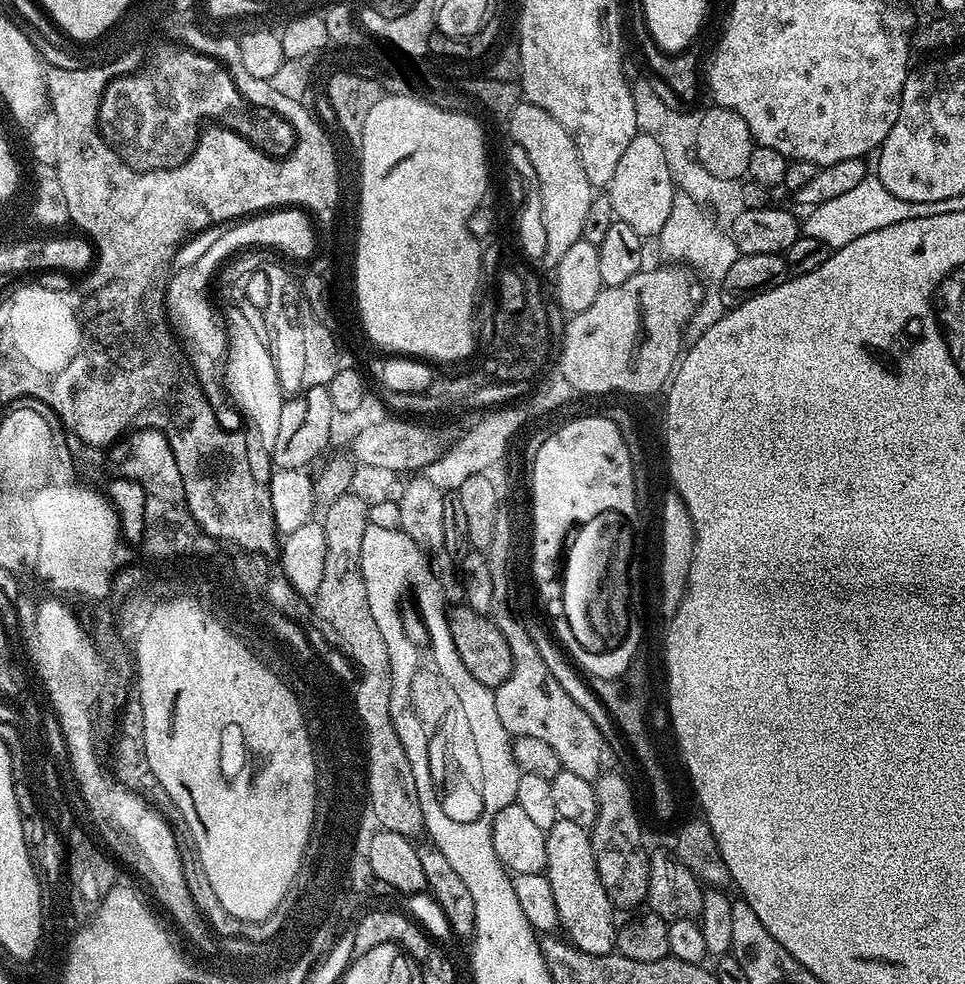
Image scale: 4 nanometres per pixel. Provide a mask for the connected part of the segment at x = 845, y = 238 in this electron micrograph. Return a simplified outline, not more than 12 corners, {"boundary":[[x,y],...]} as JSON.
{"boundary":[[869,174],[811,209],[802,232],[835,250],[886,226],[944,214]]}

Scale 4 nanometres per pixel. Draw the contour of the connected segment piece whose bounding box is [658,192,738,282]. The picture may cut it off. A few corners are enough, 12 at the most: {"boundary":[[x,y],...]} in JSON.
{"boundary":[[677,193],[658,237],[671,261],[719,282],[738,253]]}

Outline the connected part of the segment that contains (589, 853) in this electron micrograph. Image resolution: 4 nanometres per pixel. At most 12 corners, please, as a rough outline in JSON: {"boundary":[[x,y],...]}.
{"boundary":[[547,828],[560,928],[586,954],[616,947],[618,921],[589,829]]}

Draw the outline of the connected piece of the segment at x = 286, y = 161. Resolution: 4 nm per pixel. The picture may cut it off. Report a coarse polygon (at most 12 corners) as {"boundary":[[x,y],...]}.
{"boundary":[[48,68],[54,183],[104,276],[149,284],[184,232],[304,200],[328,212],[324,148],[267,156],[205,127],[176,180],[131,166]]}

